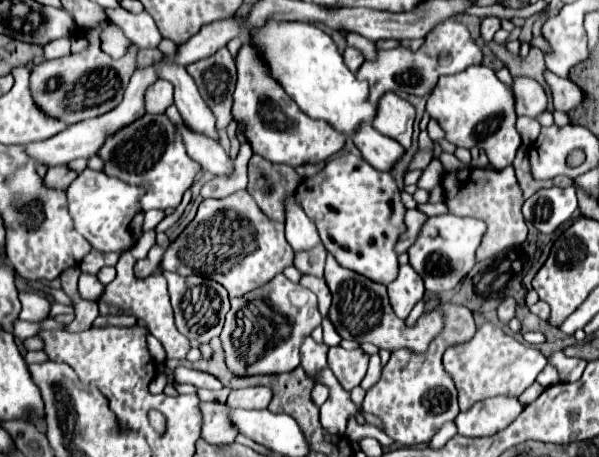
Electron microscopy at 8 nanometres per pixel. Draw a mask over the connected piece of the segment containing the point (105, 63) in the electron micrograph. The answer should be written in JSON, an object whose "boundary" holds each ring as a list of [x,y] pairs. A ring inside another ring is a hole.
{"boundary":[[[100,22],[94,28],[84,28],[84,36],[88,40],[88,46],[80,54],[70,54],[58,60],[48,60],[32,68],[32,78],[30,78],[30,88],[34,102],[50,116],[60,118],[68,124],[82,122],[88,118],[102,116],[110,110],[114,110],[122,102],[124,88],[136,70],[136,56],[138,56],[138,46],[130,44],[128,52],[114,60],[106,56],[100,48],[100,32],[106,28],[110,22]],[[118,78],[120,78],[120,90],[118,90]]]}

